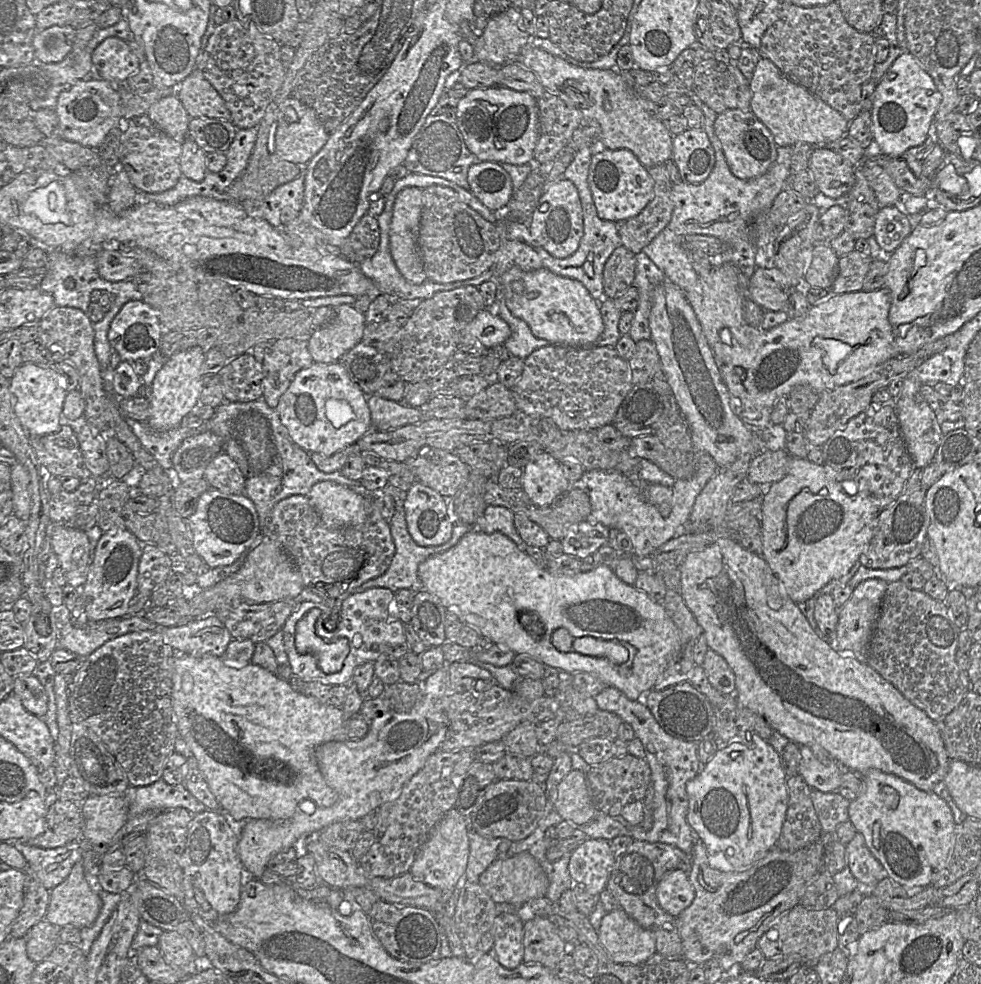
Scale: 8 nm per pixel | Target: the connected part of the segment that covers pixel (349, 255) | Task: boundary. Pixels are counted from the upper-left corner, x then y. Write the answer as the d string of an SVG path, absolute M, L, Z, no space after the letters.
M366 213L340 246L340 255L359 264L374 256L379 248L380 228L377 218Z

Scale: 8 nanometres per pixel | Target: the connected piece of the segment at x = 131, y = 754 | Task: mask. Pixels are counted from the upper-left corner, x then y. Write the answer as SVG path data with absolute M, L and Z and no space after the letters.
M155 631L131 632L107 641L101 647L91 653L86 659L82 660L80 667L72 675L69 685L68 713L69 717L76 717L80 723L91 729L106 746L108 751L115 757L121 769L127 776L129 785L132 787L149 786L160 780L163 774L165 762L168 757L175 752L175 741L179 736L176 716L172 707L172 662L176 654L174 649L167 644L162 636Z

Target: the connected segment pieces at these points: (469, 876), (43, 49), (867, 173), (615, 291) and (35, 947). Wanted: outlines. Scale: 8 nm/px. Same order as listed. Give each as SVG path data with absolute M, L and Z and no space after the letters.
M468 823L469 856L464 873L466 882L478 882L480 875L498 859L498 846L510 840L487 838L475 832Z
M70 24L37 30L33 36L35 60L43 64L61 62L71 52L75 35L76 29Z
M864 157L864 162L859 166L870 187L873 189L880 208L895 206L902 196L902 190L895 184L891 176L875 160L868 160Z
M621 245L607 260L603 271L603 288L607 299L613 300L633 284L636 269L635 254Z
M42 919L33 925L26 937L26 951L28 957L39 963L53 951L59 942L60 927Z

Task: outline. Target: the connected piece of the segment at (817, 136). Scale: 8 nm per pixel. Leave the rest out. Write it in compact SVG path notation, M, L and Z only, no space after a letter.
M761 58L758 61L749 83L752 93L750 110L769 129L778 147L794 146L797 143L830 143L838 141L848 133L850 121L807 88L791 81L769 59Z

